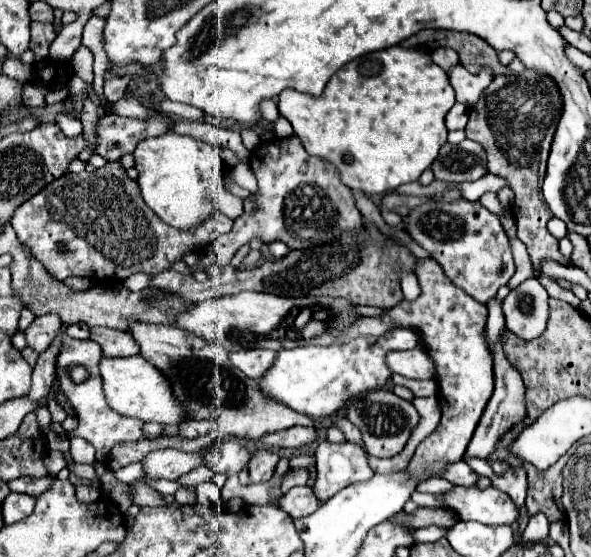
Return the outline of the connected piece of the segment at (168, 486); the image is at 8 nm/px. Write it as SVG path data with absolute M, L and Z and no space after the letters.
M162 479L162 481L150 481L150 487L152 487L152 489L156 489L158 493L174 495L174 493L178 491L180 483L178 483L178 481L166 481L166 479Z

